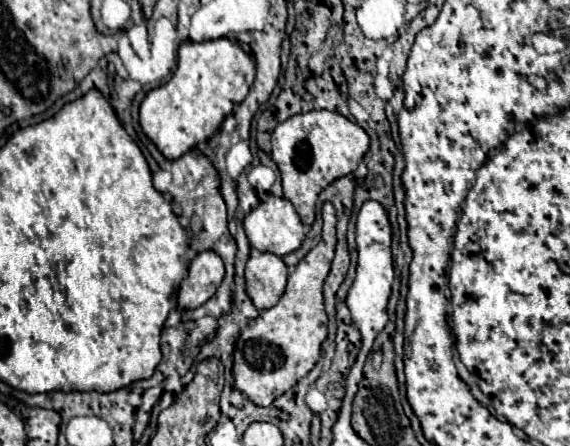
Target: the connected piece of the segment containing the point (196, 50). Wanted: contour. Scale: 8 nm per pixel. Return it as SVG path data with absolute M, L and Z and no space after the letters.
M225 37L201 43L183 41L173 77L165 85L149 91L141 103L141 129L167 159L177 159L221 127L235 103L247 97L253 79L253 57L237 41Z

